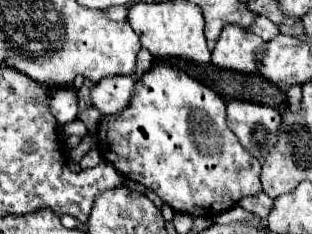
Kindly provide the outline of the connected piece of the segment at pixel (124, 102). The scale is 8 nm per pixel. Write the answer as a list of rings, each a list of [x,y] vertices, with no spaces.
[[[126,75],[106,77],[94,85],[94,89],[90,91],[90,99],[102,115],[118,115],[120,111],[130,107],[134,85],[136,81]]]

